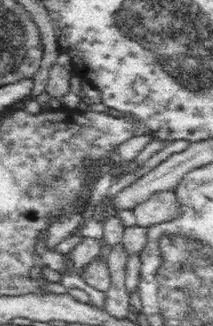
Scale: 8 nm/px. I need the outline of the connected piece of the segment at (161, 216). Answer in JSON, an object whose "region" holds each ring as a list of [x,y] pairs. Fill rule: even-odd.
{"region":[[[172,190],[152,194],[145,202],[140,202],[132,208],[136,225],[148,228],[153,224],[167,222],[178,213],[178,202]]]}

